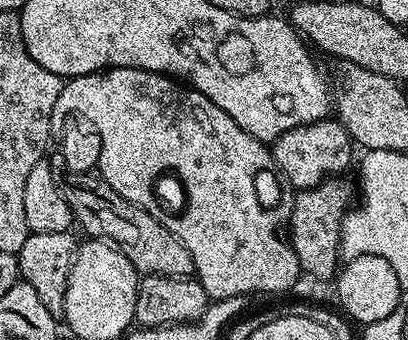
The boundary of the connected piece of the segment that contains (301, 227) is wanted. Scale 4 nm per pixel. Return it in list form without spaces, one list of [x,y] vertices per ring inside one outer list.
[[[328,178],[315,188],[302,189],[296,195],[291,205],[291,219],[289,221],[289,239],[291,249],[297,254],[300,269],[319,280],[327,280],[336,275],[341,268],[341,230],[343,217],[352,207],[351,184],[347,178]]]

